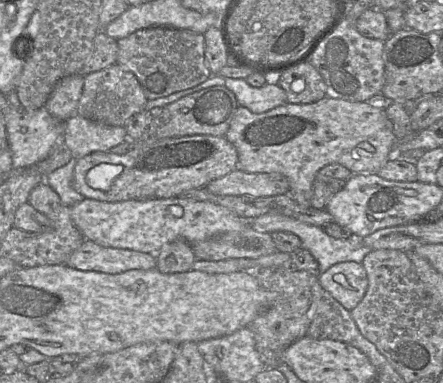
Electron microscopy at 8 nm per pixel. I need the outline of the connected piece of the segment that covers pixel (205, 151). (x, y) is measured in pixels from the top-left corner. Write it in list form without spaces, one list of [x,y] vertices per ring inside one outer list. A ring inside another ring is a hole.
[[[192,135],[165,138],[153,142],[133,142],[132,149],[123,155],[93,152],[77,160],[72,186],[84,199],[110,203],[173,198],[185,191],[206,187],[209,182],[234,171],[237,161],[236,148],[223,136]]]

